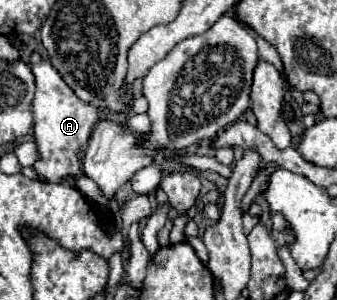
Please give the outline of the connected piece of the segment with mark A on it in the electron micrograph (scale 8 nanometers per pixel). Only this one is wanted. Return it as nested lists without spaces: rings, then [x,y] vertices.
[[[32,54],[30,60],[32,72],[36,76],[36,94],[34,94],[34,142],[38,144],[38,164],[34,164],[34,170],[42,182],[54,182],[54,184],[66,184],[74,186],[76,178],[82,174],[80,170],[80,150],[86,148],[90,134],[98,122],[98,108],[92,104],[86,104],[84,100],[78,100],[70,86],[58,76],[56,68],[42,60],[40,54]]]

